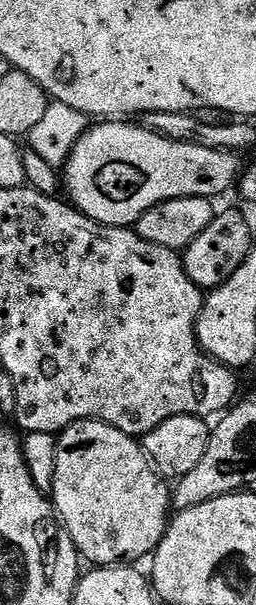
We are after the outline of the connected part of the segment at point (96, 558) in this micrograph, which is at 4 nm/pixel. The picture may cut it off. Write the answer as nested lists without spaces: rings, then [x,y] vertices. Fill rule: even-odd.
[[[76,422],[62,430],[57,439],[57,455],[55,456],[55,484],[51,491],[51,501],[57,509],[57,517],[61,519],[65,531],[71,536],[75,544],[78,555],[86,563],[94,567],[99,566],[116,566],[118,564],[136,563],[136,558],[148,559],[153,551],[157,549],[158,544],[163,540],[165,529],[169,527],[171,521],[171,486],[168,481],[159,473],[156,466],[150,462],[145,455],[144,445],[134,435],[119,432],[119,428],[108,426],[102,422]]]

